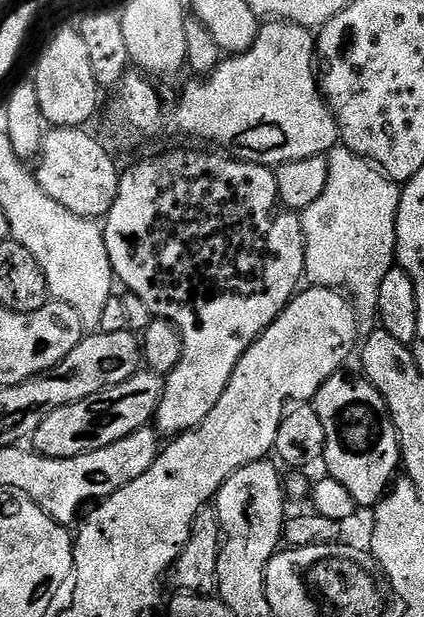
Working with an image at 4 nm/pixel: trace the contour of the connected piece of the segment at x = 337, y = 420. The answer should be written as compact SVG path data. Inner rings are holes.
M341 372L330 376L316 393L314 405L326 432L323 465L328 465L330 477L338 480L350 492L357 507L375 507L388 493L401 469L400 441L388 415L386 404L378 391L359 373Z

